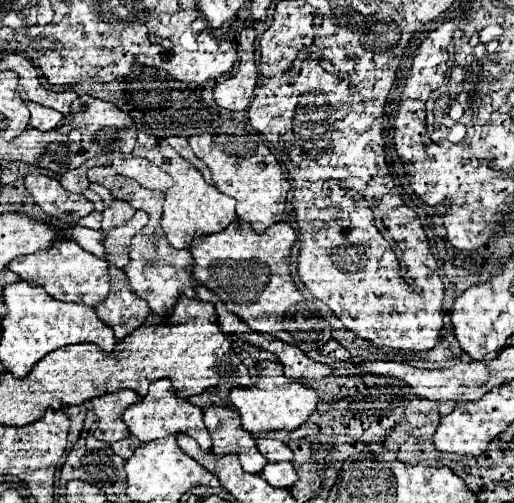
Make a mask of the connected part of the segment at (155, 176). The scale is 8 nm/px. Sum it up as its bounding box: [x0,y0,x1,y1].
[114,157,174,191]

